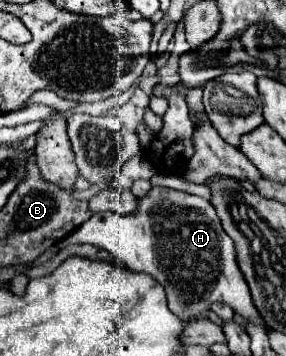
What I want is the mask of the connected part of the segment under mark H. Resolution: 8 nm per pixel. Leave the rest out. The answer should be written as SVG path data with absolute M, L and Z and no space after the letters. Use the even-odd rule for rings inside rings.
M151 188L151 192L139 200L139 212L135 212L131 216L119 216L119 214L111 214L111 212L93 214L87 222L83 222L75 232L71 232L57 246L65 248L69 244L93 244L93 246L105 248L111 254L115 254L117 258L121 258L125 268L129 268L131 272L151 274L165 288L169 310L185 322L205 316L205 312L211 308L213 302L225 302L225 304L233 306L233 310L239 312L241 316L245 316L253 322L261 322L261 316L253 306L249 286L237 266L233 242L221 228L215 208L205 198L191 196L187 192L179 192L179 190L171 190L171 188Z

